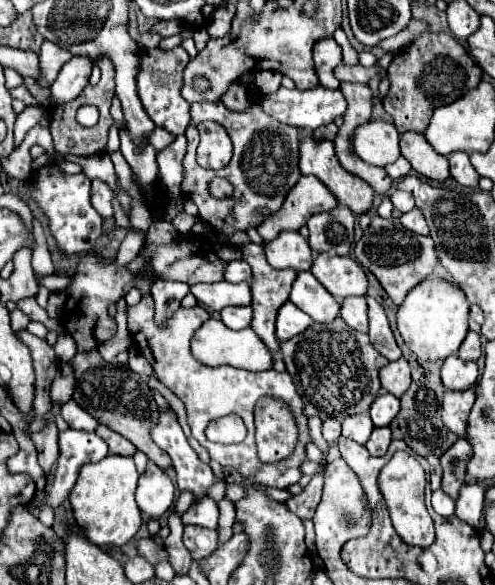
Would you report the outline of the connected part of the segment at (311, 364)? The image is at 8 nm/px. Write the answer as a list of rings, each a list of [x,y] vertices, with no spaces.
[[[341,317],[333,319],[331,323],[311,323],[303,333],[281,343],[281,353],[283,353],[287,373],[293,377],[297,393],[303,399],[303,413],[307,417],[313,417],[313,415],[317,415],[321,419],[333,417],[337,421],[343,421],[345,417],[361,413],[361,411],[369,411],[369,405],[381,391],[377,373],[383,365],[389,363],[379,351],[373,349],[373,345],[369,343],[369,337],[365,333],[353,331]]]

